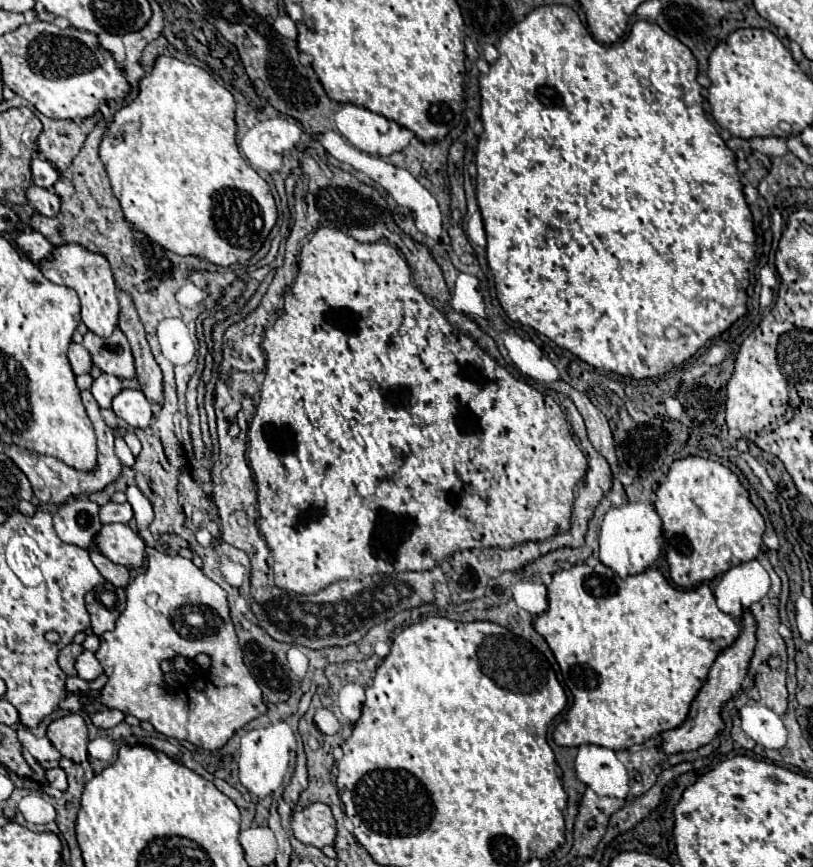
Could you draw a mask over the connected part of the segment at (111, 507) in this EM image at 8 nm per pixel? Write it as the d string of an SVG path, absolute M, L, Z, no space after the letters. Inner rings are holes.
M108 502L104 506L100 506L100 520L102 524L108 524L108 522L130 522L132 520L132 508L130 504L114 504L114 502Z

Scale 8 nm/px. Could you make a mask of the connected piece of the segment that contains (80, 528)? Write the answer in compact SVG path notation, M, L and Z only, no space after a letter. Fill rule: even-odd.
M70 500L52 518L58 538L82 548L92 548L92 538L102 526L98 520L98 504L90 500Z

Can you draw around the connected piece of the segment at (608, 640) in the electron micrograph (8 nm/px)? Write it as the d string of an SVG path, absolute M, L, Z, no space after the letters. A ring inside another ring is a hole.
M600 562L596 566L574 564L570 570L552 574L548 604L548 610L534 618L534 630L548 642L574 696L572 708L552 734L558 746L596 744L616 752L644 744L650 736L680 726L716 656L740 634L736 622L718 610L714 594L706 584L694 590L678 590L656 568L622 580Z

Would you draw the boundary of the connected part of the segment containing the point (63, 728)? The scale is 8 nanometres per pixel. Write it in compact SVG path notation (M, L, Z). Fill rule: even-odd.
M68 714L54 720L48 726L48 738L62 756L78 764L88 760L88 728L80 714Z

